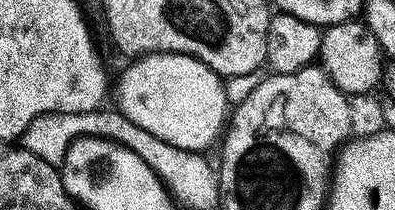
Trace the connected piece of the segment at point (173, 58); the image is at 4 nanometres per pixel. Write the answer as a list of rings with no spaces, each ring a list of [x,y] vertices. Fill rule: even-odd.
[[[161,54],[160,56],[144,56],[136,59],[135,64],[119,82],[118,111],[122,112],[129,122],[141,126],[153,138],[159,138],[178,150],[210,153],[211,147],[218,145],[225,135],[229,123],[229,101],[224,77],[217,75],[209,66],[205,66],[197,58],[189,58],[181,54]]]

